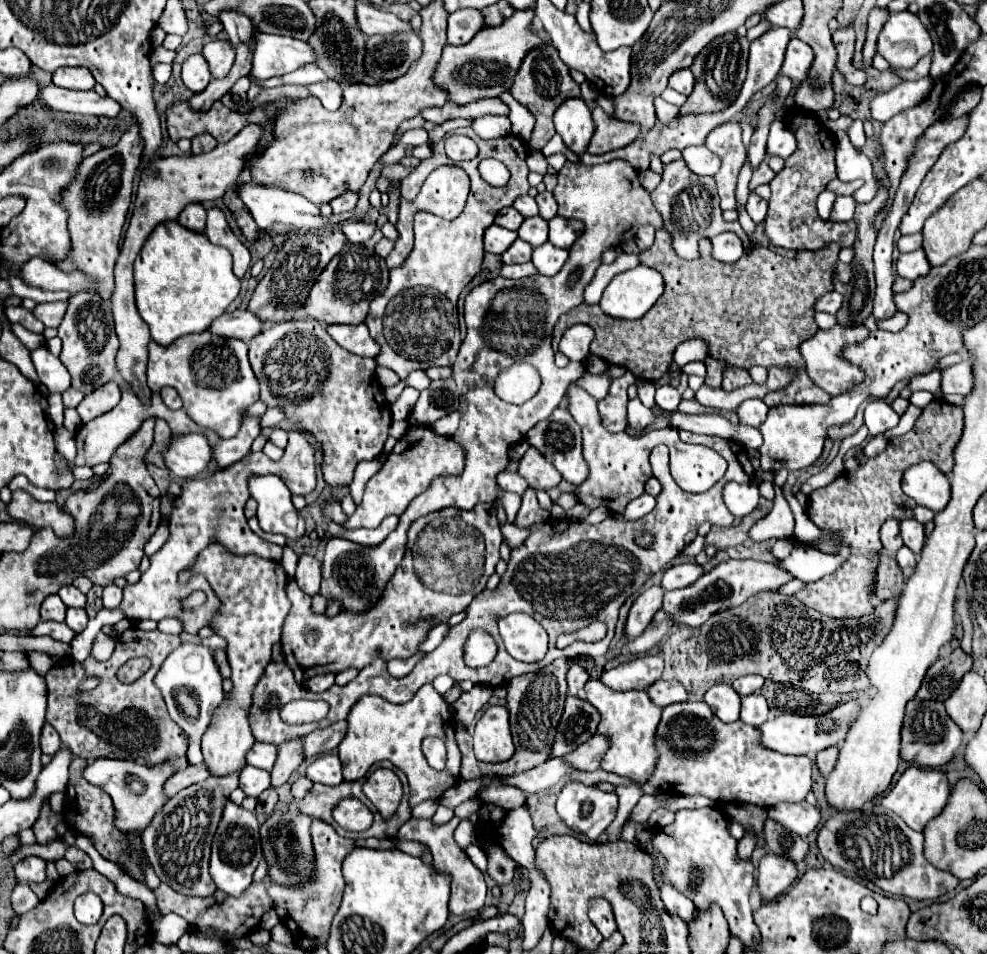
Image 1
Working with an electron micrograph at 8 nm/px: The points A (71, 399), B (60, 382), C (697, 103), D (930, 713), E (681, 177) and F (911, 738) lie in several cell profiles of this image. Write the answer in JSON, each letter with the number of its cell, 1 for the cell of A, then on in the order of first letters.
{"A":1,"B":2,"C":3,"D":4,"E":5,"F":4}

